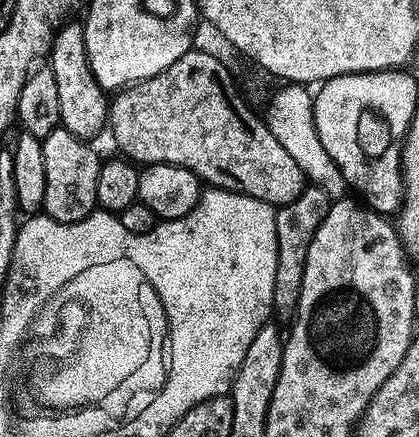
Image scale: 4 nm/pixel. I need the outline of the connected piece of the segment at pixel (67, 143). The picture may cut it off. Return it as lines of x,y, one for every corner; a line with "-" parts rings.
62,126
54,129
49,136
43,137
42,143
40,145
40,149
42,150
42,166
46,172
46,192
44,194
44,206
42,209
43,215
49,216
50,218
54,218
58,222
62,222
63,224
69,224
70,222
78,222
82,218
86,218
91,214
91,212
97,211
98,205
96,202
96,191
98,190
98,170
100,169
100,165
102,163
101,157
96,157
96,152
89,146
85,141
80,140
74,134
70,134
63,128

